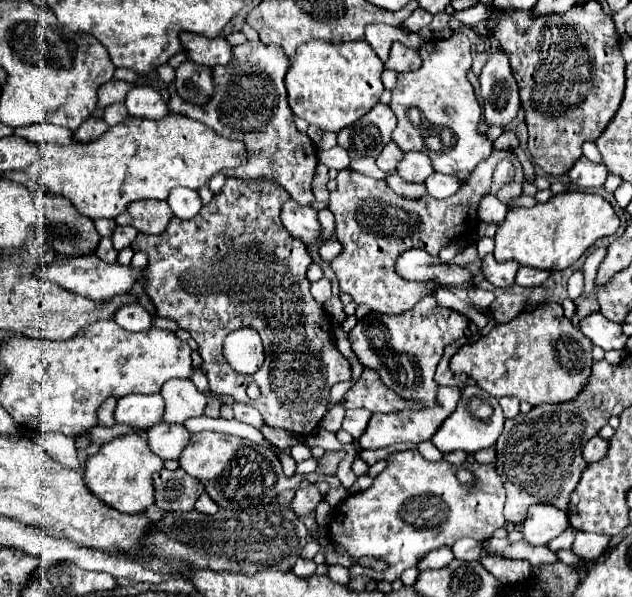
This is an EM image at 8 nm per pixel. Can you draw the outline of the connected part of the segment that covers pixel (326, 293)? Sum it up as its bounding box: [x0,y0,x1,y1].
[311,278,331,304]

